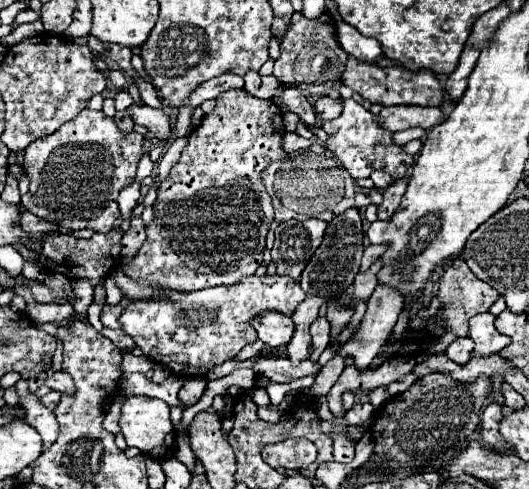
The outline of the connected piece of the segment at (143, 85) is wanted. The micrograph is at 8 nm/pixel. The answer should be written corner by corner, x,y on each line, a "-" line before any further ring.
134,81
136,85
138,85
138,89
140,89
140,97
142,97
142,101
144,101
144,105
148,105
148,107
154,107
154,109
160,109
162,107
162,101
160,101
160,97
158,97
158,93
156,93
156,89
154,89
154,85
152,83
148,83
148,81

